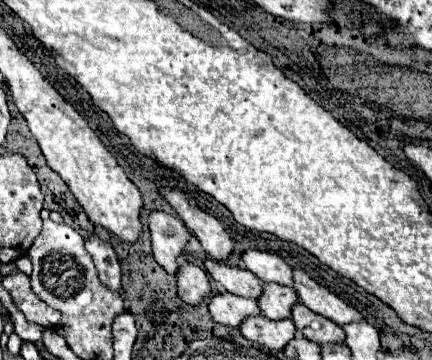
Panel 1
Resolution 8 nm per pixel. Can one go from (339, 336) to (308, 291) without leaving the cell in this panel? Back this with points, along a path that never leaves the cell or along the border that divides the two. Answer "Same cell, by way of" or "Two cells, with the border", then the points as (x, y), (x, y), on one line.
Two cells, with the border (299, 302), (308, 307), (312, 312), (318, 313), (334, 321), (337, 325), (342, 326)

